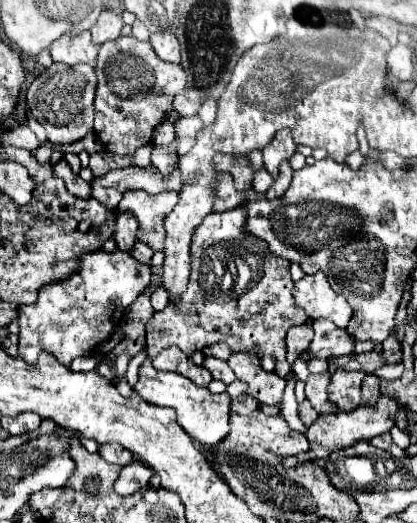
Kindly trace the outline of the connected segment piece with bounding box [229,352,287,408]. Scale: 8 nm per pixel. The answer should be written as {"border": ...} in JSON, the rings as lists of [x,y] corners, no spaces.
{"border":[[[231,354],[229,368],[235,372],[235,376],[249,384],[247,394],[251,394],[255,400],[267,406],[281,408],[283,404],[283,392],[285,392],[285,380],[277,376],[275,372],[265,372],[261,368],[261,362],[251,354]]]}

